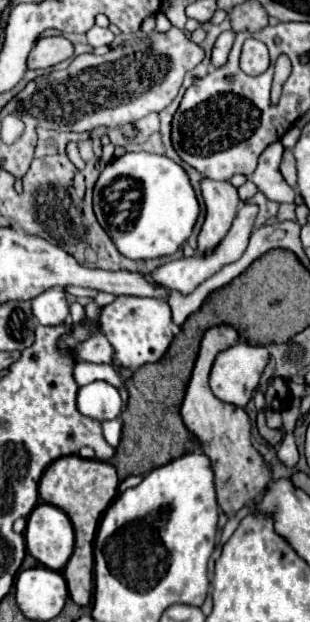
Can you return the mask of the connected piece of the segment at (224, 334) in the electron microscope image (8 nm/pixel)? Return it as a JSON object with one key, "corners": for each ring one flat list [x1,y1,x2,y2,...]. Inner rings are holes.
{"corners":[[230,325,212,327,206,331,202,339,202,347,192,371,192,379,186,389,186,397,182,403,182,419,190,433,200,441,202,453,210,459,210,467,214,471,216,499,218,507,234,517,246,503,250,503,268,483,270,483,270,467,264,463,260,453,250,443,250,419,244,409,232,407,216,399,208,387,208,375,216,355,238,343,238,333]]}

